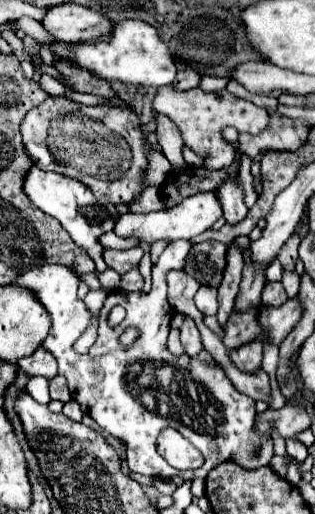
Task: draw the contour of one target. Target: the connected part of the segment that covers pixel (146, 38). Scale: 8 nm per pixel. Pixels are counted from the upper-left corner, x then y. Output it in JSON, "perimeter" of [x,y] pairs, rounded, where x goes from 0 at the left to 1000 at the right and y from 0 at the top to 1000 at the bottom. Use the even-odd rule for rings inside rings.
{"perimeter":[[[390,39],[365,43],[352,82],[289,82],[289,86],[232,86],[225,97],[238,101],[238,125],[257,132],[289,136],[314,152],[340,152],[346,160],[384,156],[397,163],[429,167],[524,167],[556,156],[556,113],[517,78],[498,70],[492,54],[454,47],[448,39]]]}

